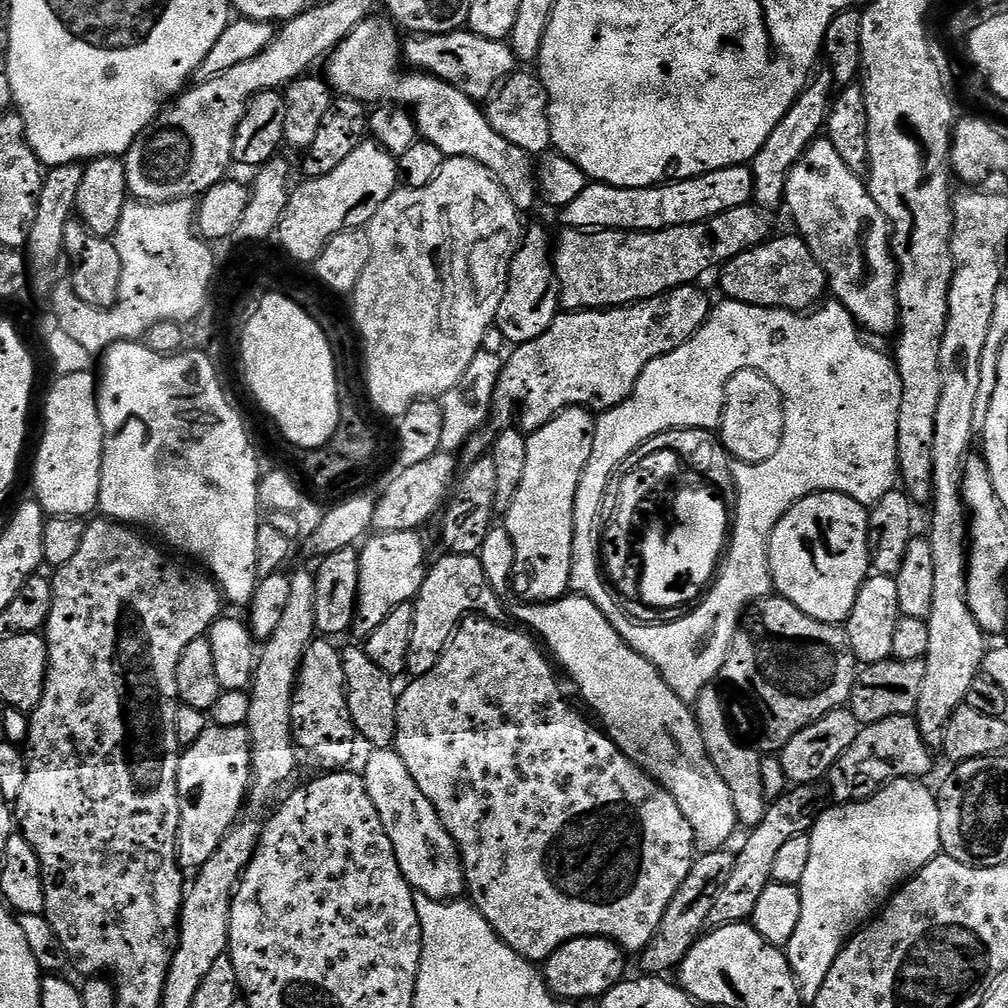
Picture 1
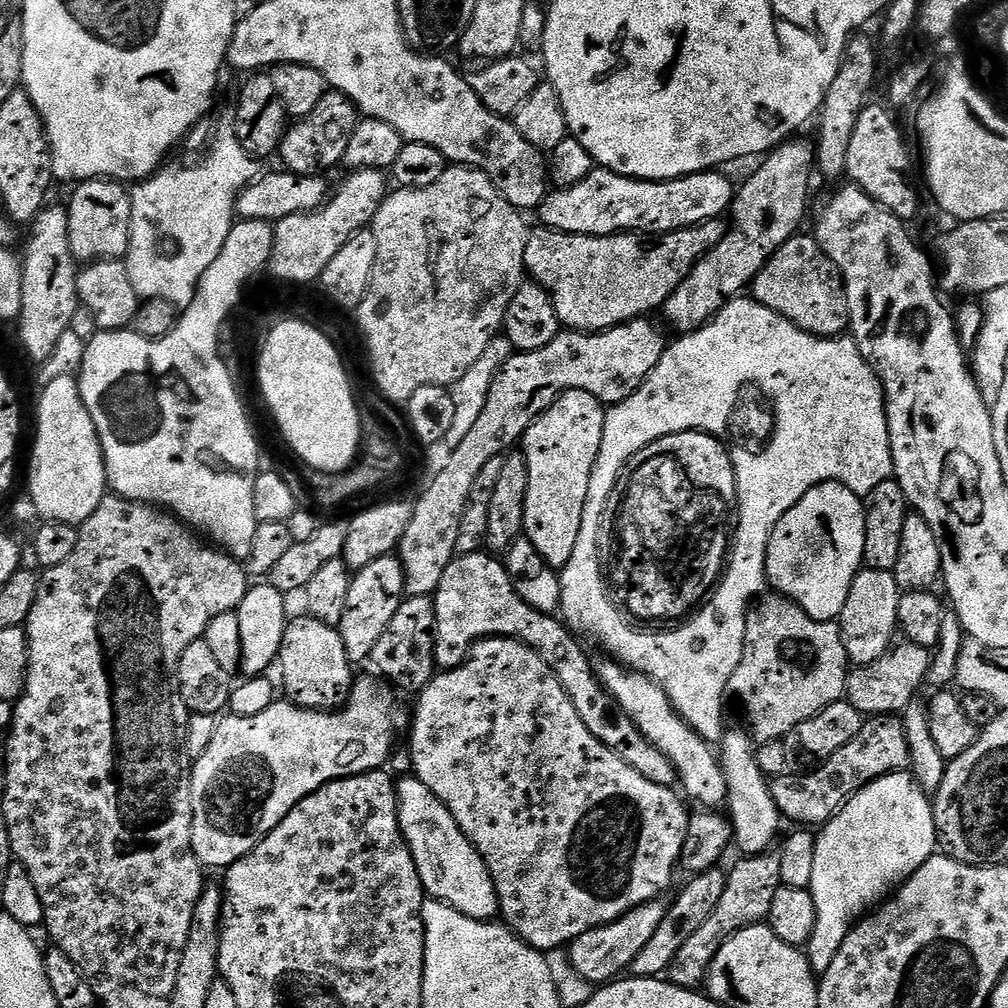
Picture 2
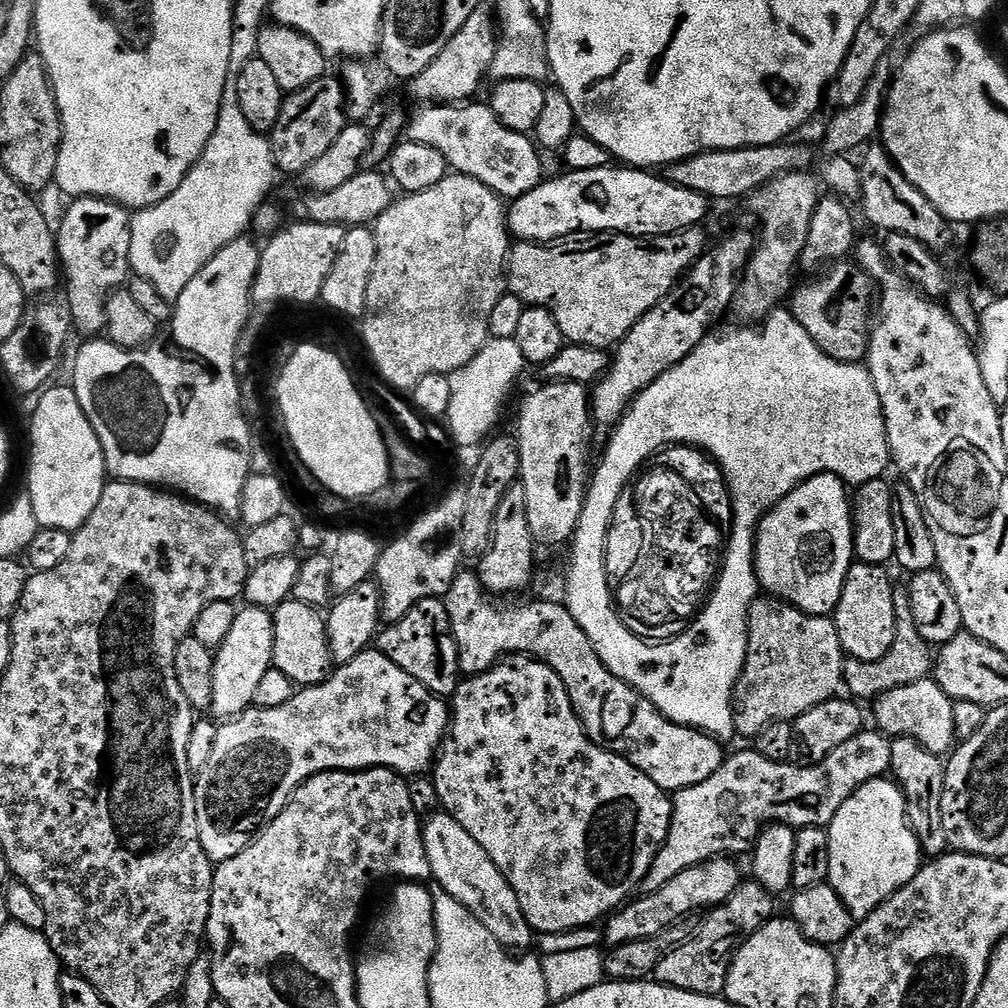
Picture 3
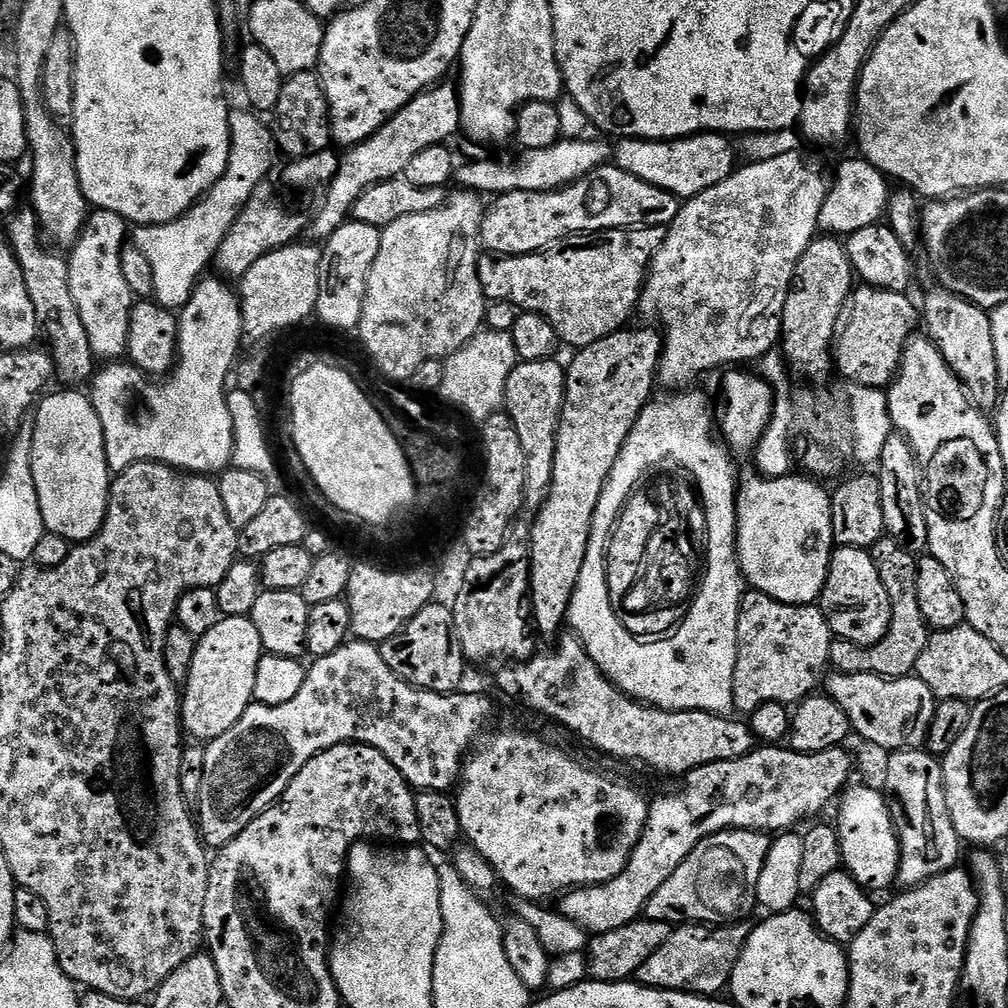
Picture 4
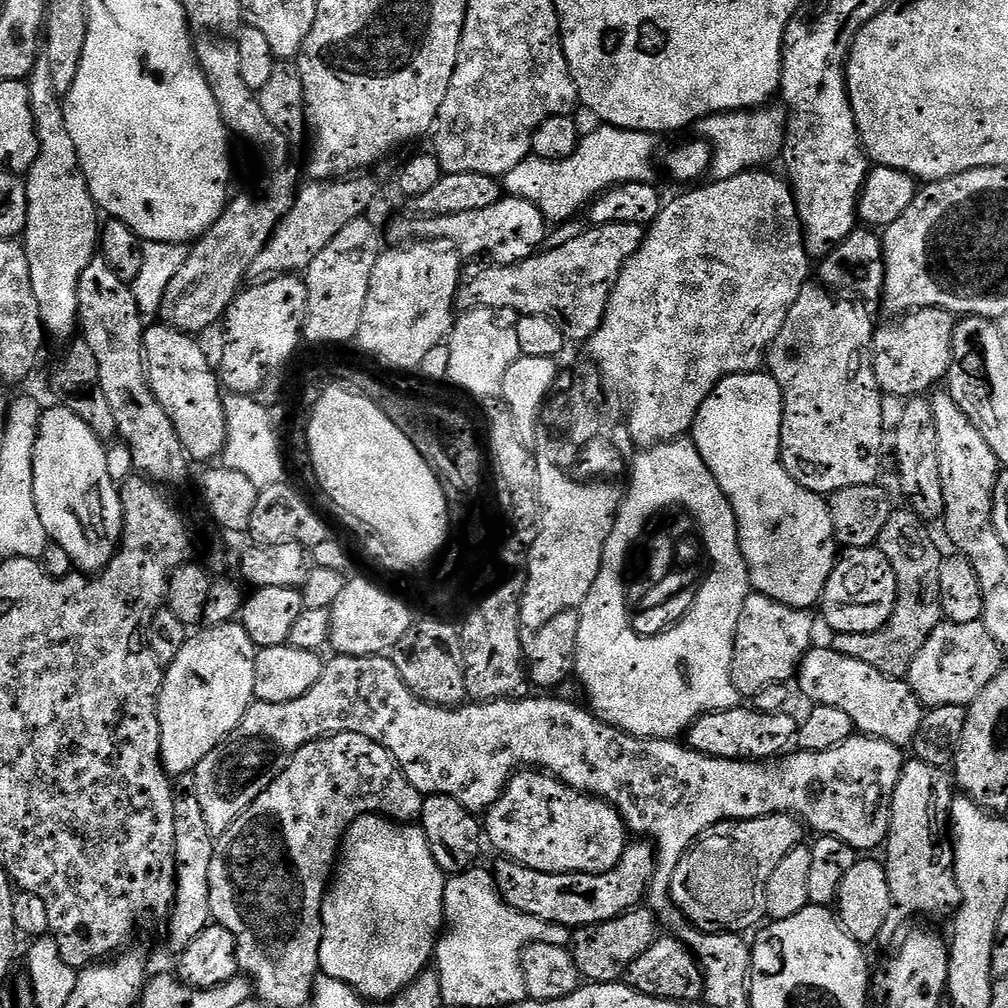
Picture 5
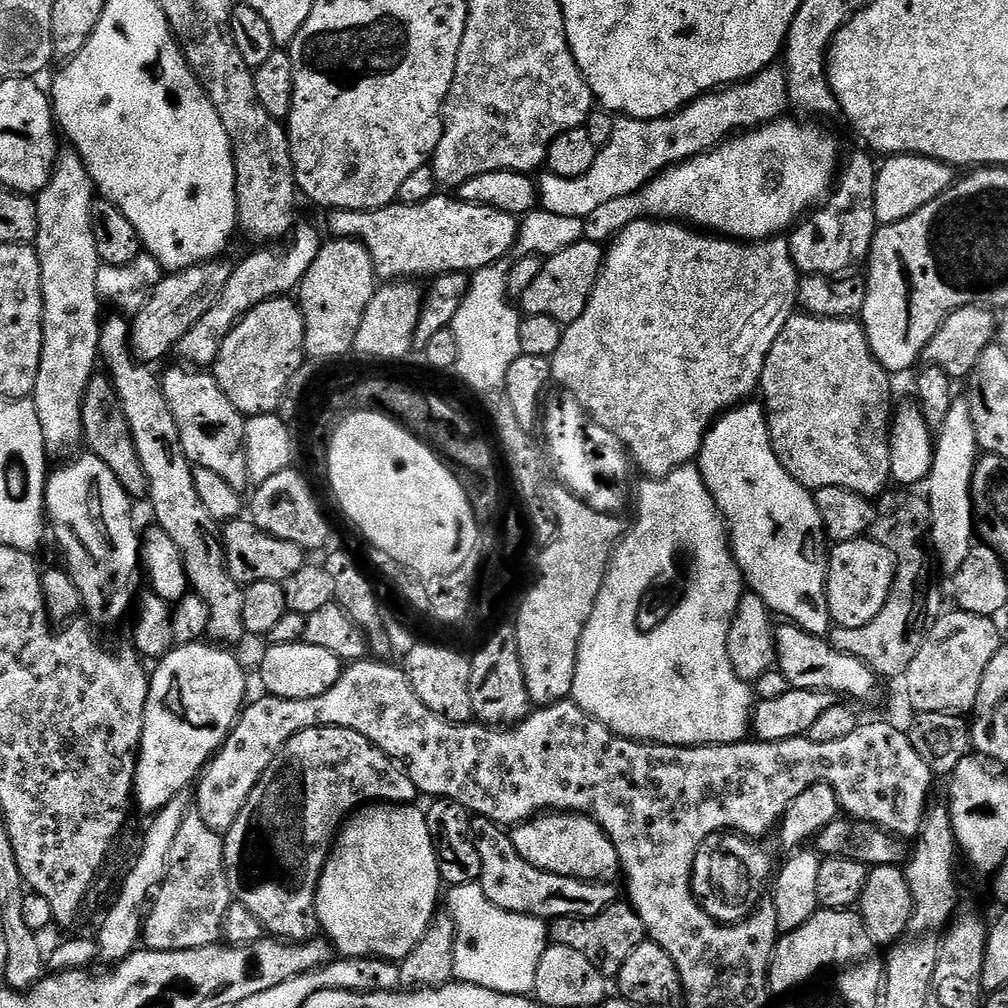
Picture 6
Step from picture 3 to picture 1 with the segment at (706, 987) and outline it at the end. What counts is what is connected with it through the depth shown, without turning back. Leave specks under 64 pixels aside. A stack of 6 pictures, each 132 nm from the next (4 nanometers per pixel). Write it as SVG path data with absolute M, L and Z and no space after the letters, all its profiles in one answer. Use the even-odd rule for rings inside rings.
M798 784L789 787L777 800L771 801L762 818L762 822L747 833L740 852L735 853L734 871L726 881L726 886L718 890L718 898L714 898L714 907L706 918L709 929L742 924L751 921L758 898L773 884L774 861L781 847L790 839L811 833L821 812L830 804L830 792L820 784Z

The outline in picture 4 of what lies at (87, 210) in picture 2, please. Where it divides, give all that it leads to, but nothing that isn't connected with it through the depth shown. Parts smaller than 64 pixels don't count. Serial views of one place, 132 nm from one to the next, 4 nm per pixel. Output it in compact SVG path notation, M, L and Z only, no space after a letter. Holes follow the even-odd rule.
M96 210L89 215L84 232L66 256L74 306L78 306L78 314L82 317L86 334L90 336L94 354L104 362L116 362L128 355L134 297L122 275L120 255L129 240L130 225L127 220L110 210Z

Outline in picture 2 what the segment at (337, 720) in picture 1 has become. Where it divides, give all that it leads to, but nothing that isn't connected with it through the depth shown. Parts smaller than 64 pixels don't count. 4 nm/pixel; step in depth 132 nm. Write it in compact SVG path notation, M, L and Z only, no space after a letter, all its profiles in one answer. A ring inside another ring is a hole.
M301 614L297 620L296 617L289 619L282 634L279 668L279 683L283 695L284 692L288 695L285 696L287 703L298 708L312 708L315 712L336 710L347 704L354 683L354 665L348 659L346 646L342 646L339 631L326 626L326 622L318 622L307 614Z

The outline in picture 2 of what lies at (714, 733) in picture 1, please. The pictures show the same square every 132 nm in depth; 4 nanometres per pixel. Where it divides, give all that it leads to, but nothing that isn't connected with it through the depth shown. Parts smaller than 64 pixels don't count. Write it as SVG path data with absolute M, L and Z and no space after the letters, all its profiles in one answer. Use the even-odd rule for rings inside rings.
M744 730L741 732L725 731L724 739L718 748L718 759L721 768L724 769L728 787L726 808L729 808L727 811L730 813L735 847L740 847L744 856L761 855L769 851L781 835L782 808L777 797L775 800L771 790L768 789L769 777L764 776L762 770L758 770L751 735ZM776 835L778 835L777 840Z

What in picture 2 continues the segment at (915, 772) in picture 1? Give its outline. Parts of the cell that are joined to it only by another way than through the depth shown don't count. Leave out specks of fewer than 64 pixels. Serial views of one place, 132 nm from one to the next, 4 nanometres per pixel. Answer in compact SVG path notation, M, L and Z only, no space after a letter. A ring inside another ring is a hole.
M873 716L865 719L862 730L854 742L842 746L834 758L820 765L818 770L803 774L788 774L783 777L784 800L782 796L782 816L785 821L797 820L800 826L823 826L844 807L844 803L870 782L874 782L883 776L889 776L892 772L903 772L910 765L910 745L906 742L906 730L903 719L891 716Z

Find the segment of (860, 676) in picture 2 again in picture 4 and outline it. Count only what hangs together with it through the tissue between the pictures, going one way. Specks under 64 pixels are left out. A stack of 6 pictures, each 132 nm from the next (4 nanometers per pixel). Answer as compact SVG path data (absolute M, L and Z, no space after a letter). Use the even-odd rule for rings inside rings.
M891 538L879 540L870 551L878 566L882 586L886 586L886 594L890 598L890 630L886 630L886 638L882 638L882 642L869 648L858 646L854 642L833 639L828 662L835 671L842 674L874 674L884 676L887 680L896 680L899 676L911 676L915 673L918 658L922 658L922 650L926 650L930 635L926 618L922 618L922 606L918 606L917 557L902 550L898 542Z

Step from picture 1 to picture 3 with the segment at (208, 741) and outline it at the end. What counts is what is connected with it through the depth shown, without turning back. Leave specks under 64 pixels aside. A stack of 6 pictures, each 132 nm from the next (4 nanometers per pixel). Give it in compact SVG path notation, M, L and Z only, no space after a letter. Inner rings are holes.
M369 650L358 654L358 658L354 658L351 662L339 665L335 670L329 672L321 684L301 687L296 695L290 698L290 702L286 702L286 706L274 706L273 708L253 706L240 716L221 723L216 729L214 751L210 753L210 762L206 762L206 766L195 777L198 834L206 854L214 862L229 860L234 858L234 854L242 854L242 850L246 850L246 846L252 844L257 834L270 822L274 822L278 814L282 814L282 810L288 805L293 794L300 789L300 785L305 784L310 777L316 776L319 772L359 772L362 768L388 768L392 772L399 772L405 778L415 778L427 773L433 767L440 745L444 743L444 738L448 735L449 719L450 704L447 699L435 696L430 689L422 686L422 682L418 682L418 678L410 678L410 674L406 674L402 666L394 666L394 662L386 658L386 654Z

